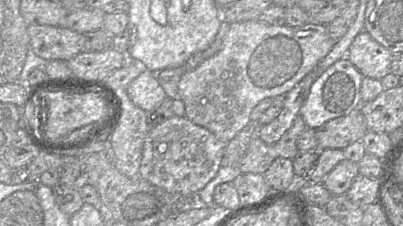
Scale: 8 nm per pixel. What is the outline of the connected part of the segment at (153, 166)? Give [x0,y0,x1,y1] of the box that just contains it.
[140,116,228,196]

